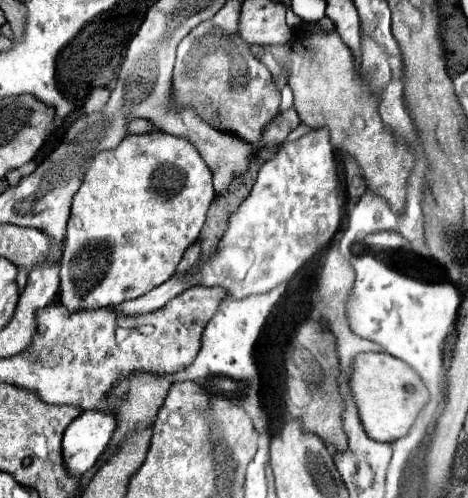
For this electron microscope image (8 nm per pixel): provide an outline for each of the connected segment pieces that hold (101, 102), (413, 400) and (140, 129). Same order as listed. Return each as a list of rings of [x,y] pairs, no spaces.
[[[104,87],[104,89],[94,89],[94,91],[90,93],[86,105],[84,105],[84,113],[90,115],[90,113],[100,111],[100,109],[106,105],[108,97],[110,97],[110,89],[108,89],[108,87]]]
[[[362,353],[354,361],[354,373],[350,377],[350,387],[358,403],[360,421],[374,441],[396,441],[408,435],[418,413],[430,401],[430,393],[418,373],[410,369],[404,361],[388,353]]]
[[[138,119],[138,121],[130,121],[130,125],[128,125],[128,131],[130,133],[150,133],[150,131],[154,131],[156,127],[150,123],[150,121],[146,121],[146,119]]]

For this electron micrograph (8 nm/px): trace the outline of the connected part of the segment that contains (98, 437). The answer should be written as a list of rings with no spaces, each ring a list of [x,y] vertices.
[[[102,409],[84,411],[64,431],[64,465],[72,475],[90,471],[106,451],[116,431],[116,417]]]

